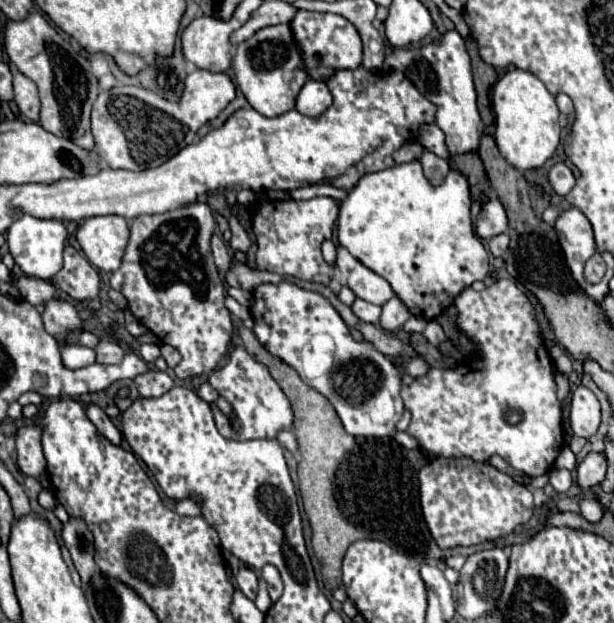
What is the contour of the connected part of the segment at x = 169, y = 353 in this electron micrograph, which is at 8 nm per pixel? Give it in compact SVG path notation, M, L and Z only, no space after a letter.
M161 345L161 355L163 355L163 359L167 361L167 365L169 365L171 369L181 361L181 355L179 355L177 349L173 349L171 345Z

